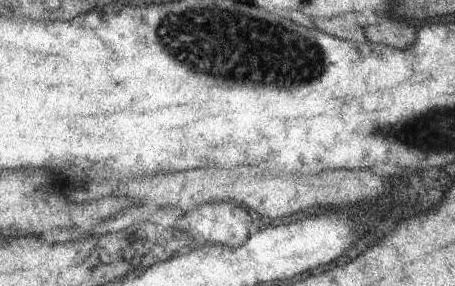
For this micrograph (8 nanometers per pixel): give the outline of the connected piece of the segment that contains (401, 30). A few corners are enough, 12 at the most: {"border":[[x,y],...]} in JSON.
{"border":[[383,17],[367,25],[369,41],[407,47],[415,41],[416,25]]}

